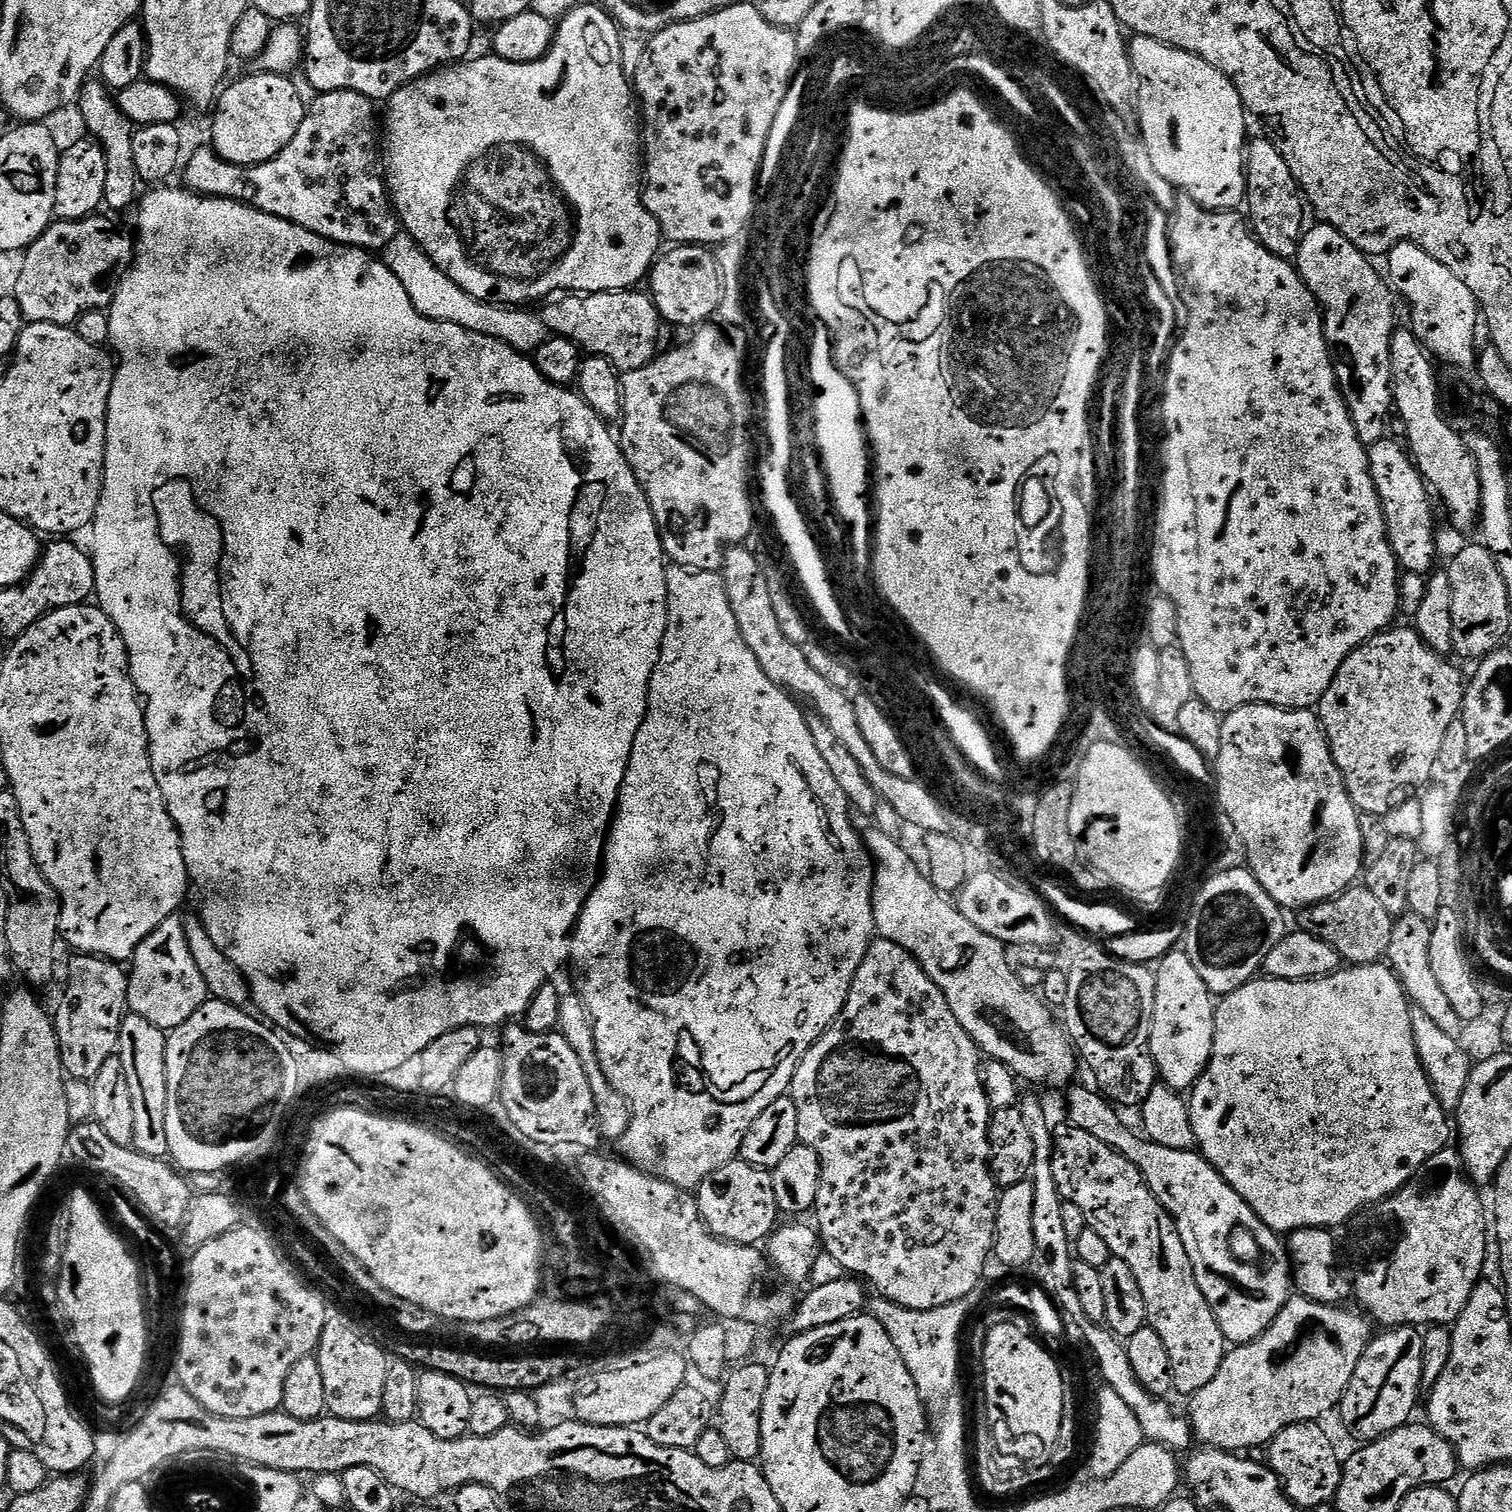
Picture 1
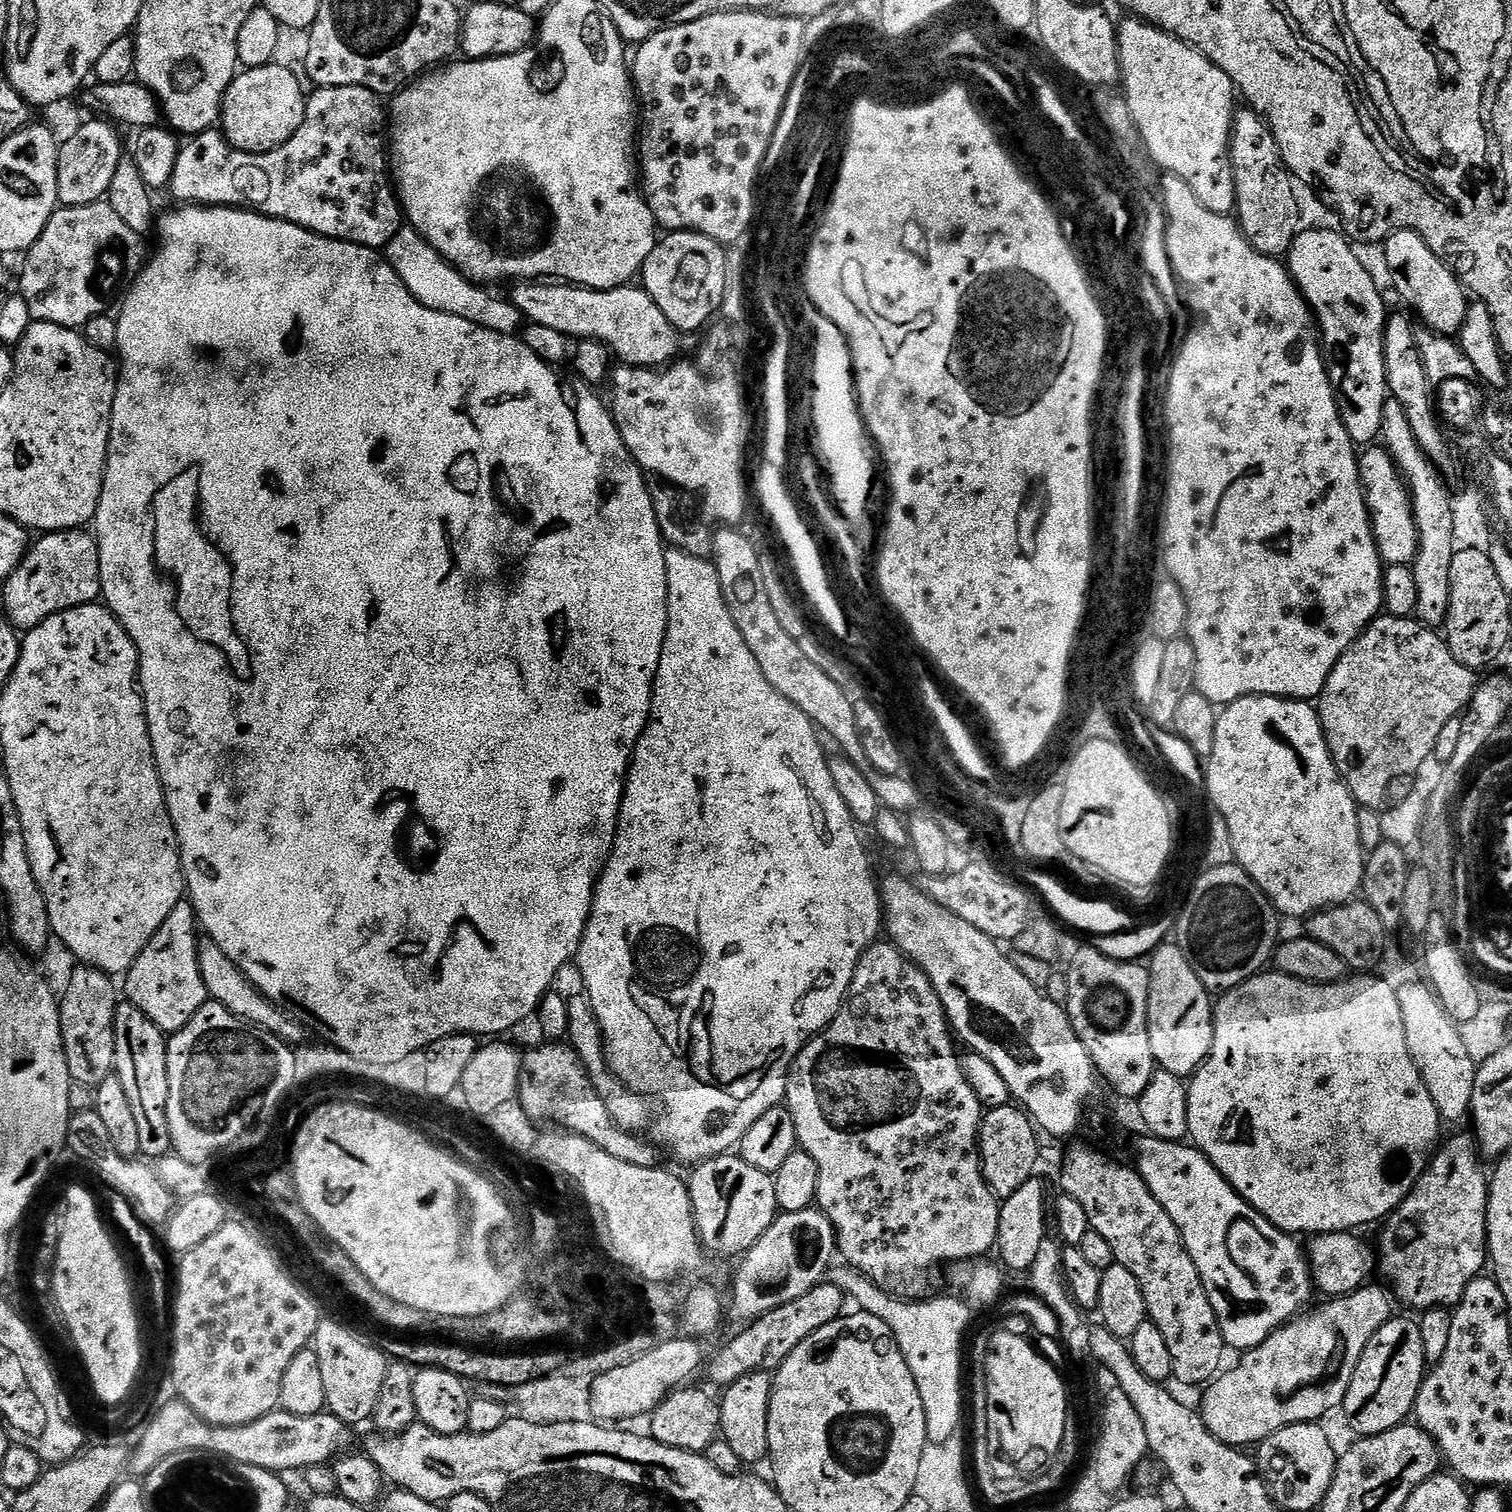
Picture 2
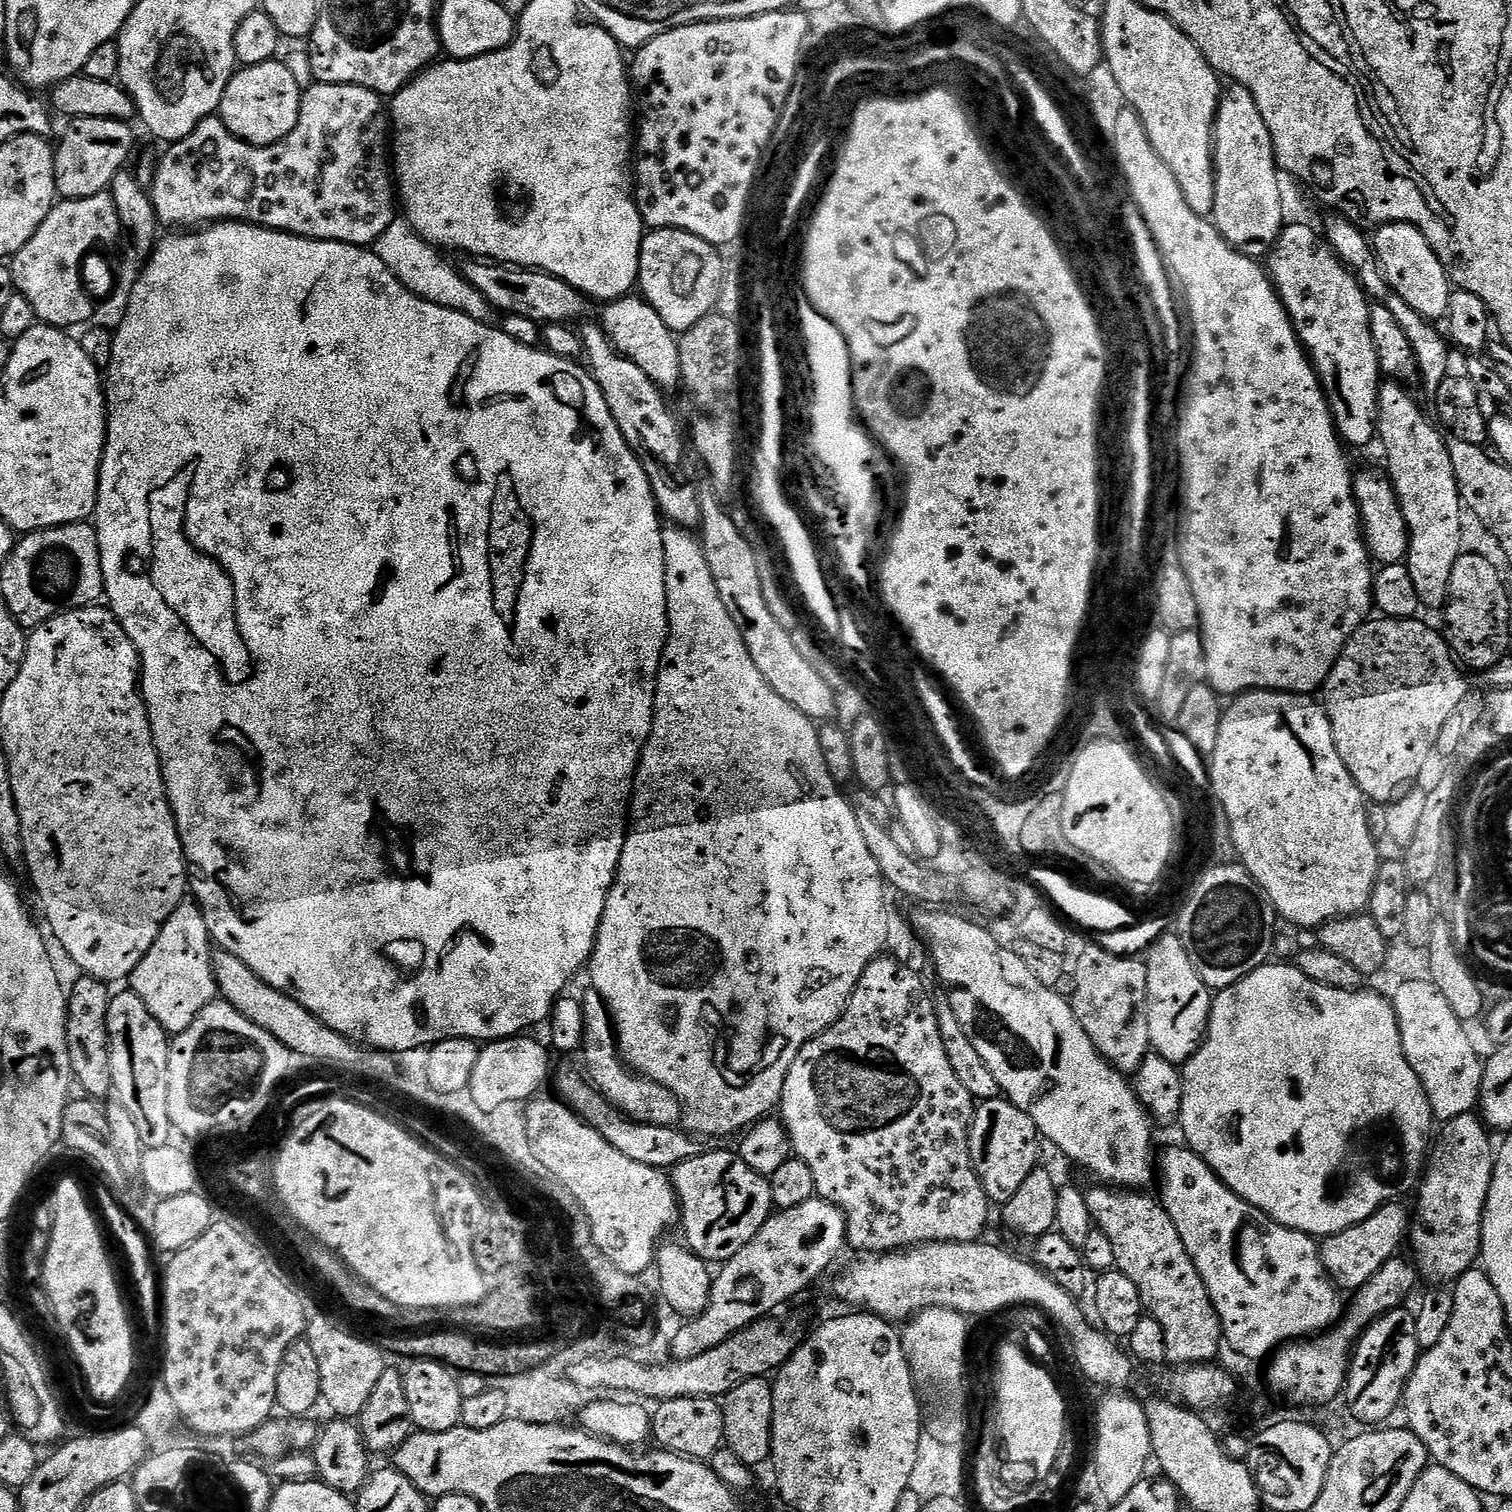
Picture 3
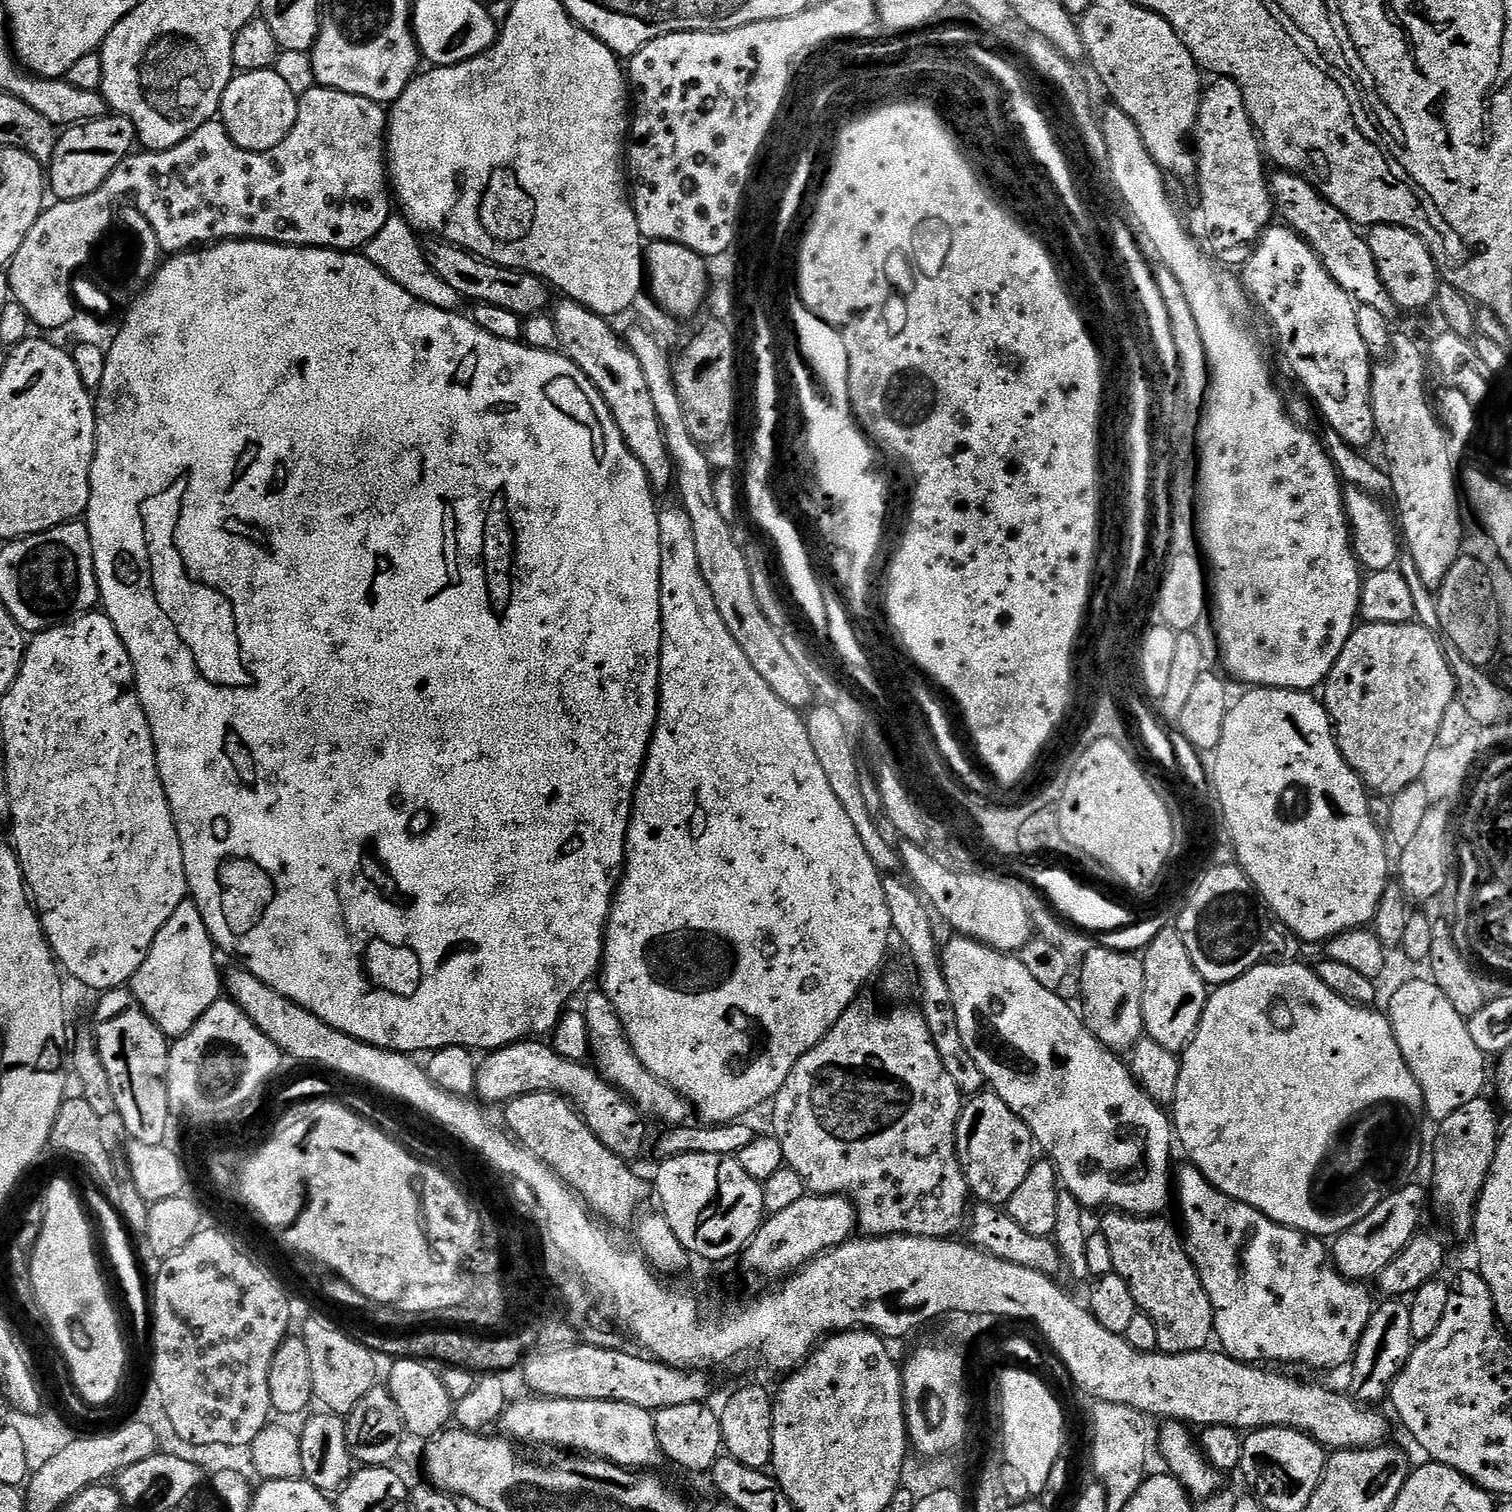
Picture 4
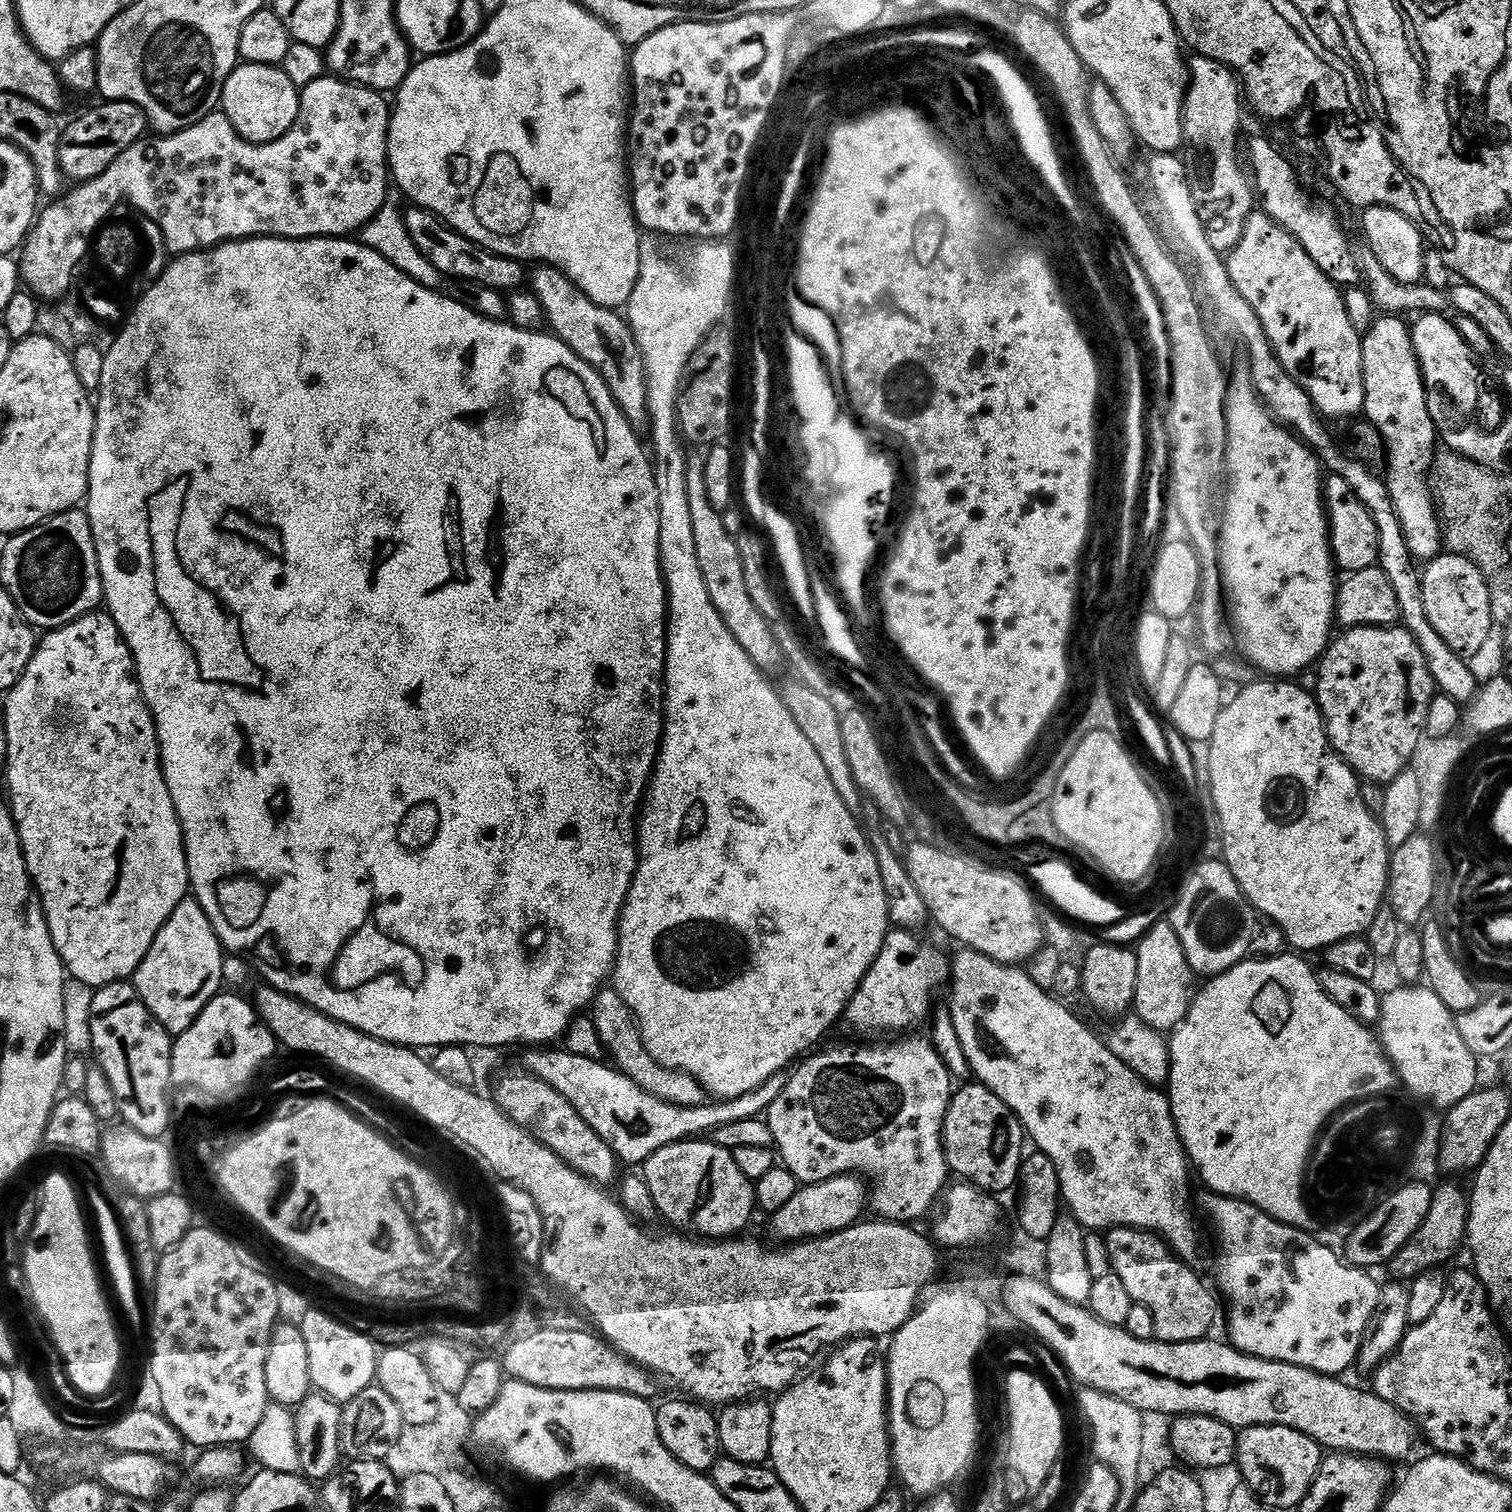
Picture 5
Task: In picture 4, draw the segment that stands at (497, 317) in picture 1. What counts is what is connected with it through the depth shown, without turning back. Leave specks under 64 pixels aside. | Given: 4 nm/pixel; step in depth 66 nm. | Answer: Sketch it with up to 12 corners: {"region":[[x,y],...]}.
{"region":[[393,214],[366,255],[408,293],[457,311],[461,298],[432,268],[411,223]]}

